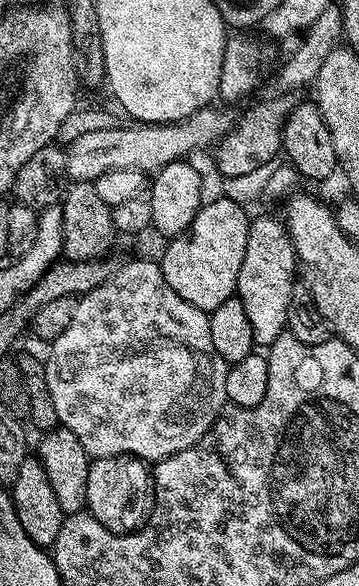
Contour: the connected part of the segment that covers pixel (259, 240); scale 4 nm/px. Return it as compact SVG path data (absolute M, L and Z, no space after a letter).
M279 216L255 217L248 223L246 255L242 255L242 271L238 271L236 296L250 319L256 345L273 345L288 328L290 295L298 284L298 262L287 224Z

